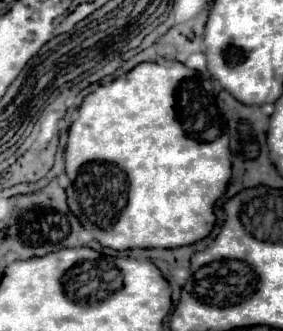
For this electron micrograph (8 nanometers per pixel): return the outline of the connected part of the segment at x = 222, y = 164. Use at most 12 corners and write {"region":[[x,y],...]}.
{"region":[[142,62],[78,108],[68,206],[112,250],[206,238],[220,86]]}

